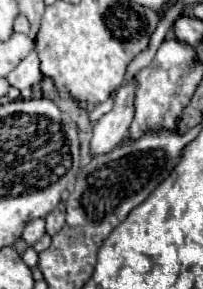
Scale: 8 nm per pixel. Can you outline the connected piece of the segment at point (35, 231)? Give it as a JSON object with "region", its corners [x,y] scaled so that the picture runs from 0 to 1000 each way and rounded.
{"region":[[[172,758],[172,765],[143,765],[123,799],[113,799],[113,827],[133,848],[163,848],[172,834],[192,834],[202,820],[222,813],[222,765],[212,758]]]}

